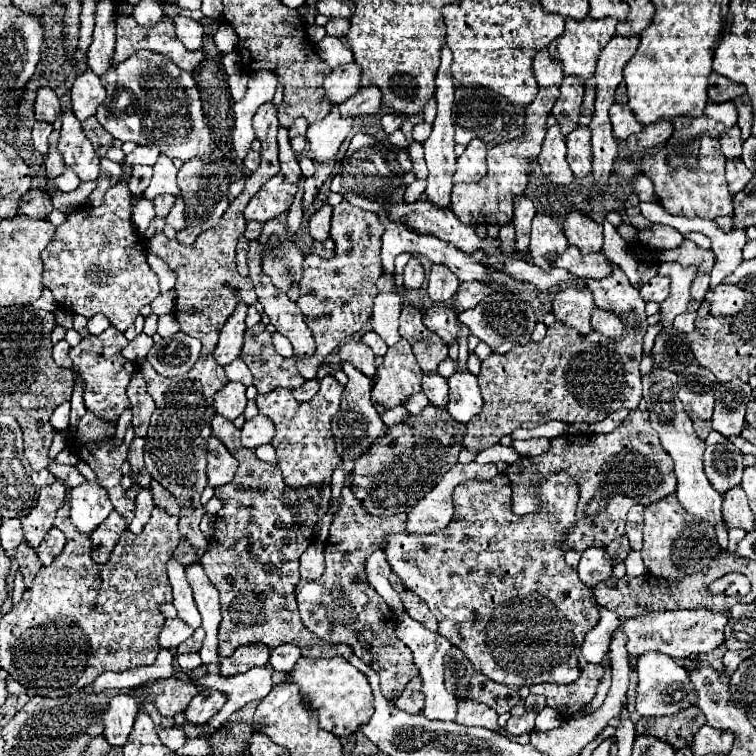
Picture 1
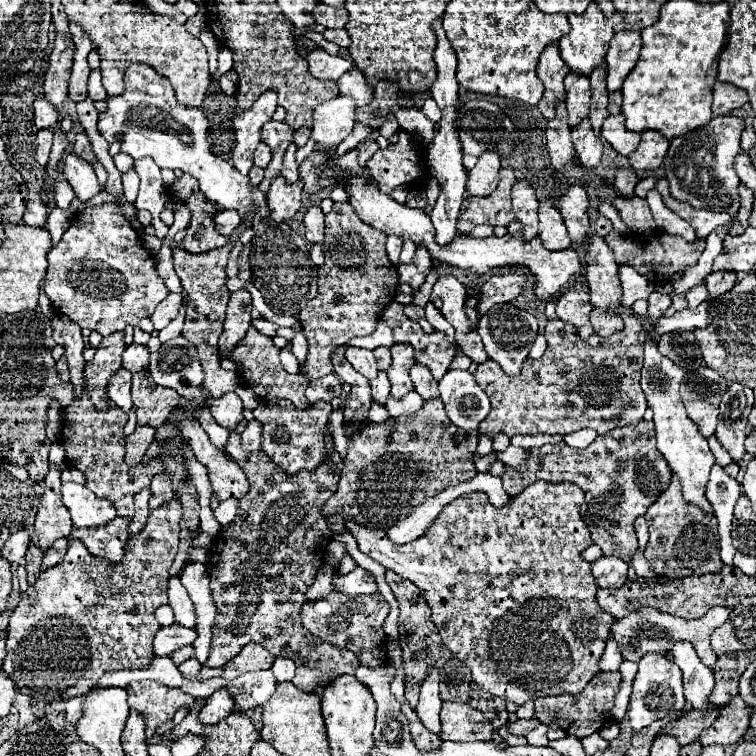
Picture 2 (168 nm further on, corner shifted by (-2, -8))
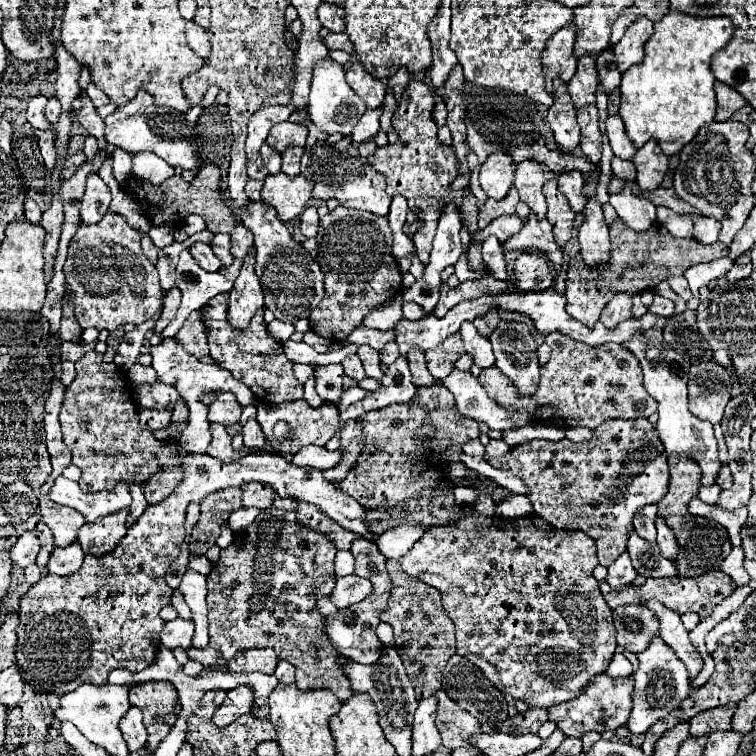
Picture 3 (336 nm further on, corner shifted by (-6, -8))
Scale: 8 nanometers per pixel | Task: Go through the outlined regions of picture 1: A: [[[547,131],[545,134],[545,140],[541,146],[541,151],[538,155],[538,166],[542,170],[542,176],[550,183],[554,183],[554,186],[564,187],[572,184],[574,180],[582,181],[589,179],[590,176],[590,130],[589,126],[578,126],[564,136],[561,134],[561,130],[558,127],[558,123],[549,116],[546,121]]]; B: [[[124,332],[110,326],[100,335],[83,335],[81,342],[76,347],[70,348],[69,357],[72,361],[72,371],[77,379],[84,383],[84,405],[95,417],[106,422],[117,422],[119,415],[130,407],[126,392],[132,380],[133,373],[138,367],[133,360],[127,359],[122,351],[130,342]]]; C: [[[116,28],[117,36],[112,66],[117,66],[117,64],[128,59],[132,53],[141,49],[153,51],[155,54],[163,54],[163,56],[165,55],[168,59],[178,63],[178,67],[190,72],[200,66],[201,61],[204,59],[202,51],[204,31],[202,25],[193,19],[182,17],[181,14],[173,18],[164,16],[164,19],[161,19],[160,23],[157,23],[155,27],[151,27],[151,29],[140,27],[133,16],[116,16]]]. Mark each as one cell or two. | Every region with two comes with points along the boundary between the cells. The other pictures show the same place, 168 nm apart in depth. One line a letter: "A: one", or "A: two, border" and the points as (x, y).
A: two, border (566, 136), (565, 158), (574, 179)
B: one
C: two, border (172, 18), (173, 33), (185, 48), (189, 51), (201, 50)

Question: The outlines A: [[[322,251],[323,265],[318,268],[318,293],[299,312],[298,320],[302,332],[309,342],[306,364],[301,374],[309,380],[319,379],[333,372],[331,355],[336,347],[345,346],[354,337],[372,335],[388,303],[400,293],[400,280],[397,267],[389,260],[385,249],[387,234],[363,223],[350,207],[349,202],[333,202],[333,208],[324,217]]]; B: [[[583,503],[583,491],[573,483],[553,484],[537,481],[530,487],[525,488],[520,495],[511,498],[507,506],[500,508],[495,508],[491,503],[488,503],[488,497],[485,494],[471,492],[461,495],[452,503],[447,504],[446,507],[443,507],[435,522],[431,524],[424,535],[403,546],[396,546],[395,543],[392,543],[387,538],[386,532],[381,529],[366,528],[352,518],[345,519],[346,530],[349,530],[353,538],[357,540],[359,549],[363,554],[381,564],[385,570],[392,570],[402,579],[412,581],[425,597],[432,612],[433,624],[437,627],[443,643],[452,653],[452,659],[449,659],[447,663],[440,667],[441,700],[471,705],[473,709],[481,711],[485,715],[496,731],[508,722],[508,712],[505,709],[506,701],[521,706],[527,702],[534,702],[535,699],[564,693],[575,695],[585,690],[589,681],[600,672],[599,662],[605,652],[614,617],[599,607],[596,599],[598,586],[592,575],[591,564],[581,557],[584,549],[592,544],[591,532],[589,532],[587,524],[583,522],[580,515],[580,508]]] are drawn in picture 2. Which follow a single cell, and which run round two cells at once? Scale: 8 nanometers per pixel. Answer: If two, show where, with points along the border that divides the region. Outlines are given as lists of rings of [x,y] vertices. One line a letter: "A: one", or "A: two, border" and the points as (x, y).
A: one
B: two, border (452, 656), (454, 655), (466, 666), (472, 678), (484, 690), (499, 696), (505, 701)

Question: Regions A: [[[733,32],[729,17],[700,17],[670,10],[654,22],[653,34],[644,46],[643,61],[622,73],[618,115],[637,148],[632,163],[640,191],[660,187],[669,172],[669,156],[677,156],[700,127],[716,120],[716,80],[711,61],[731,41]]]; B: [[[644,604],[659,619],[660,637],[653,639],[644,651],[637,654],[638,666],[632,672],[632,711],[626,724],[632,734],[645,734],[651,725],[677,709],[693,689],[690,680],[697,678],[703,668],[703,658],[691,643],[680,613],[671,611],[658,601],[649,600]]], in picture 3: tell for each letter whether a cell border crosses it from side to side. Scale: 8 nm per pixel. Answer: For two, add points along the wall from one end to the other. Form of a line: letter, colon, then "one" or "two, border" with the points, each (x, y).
A: two, border (637, 148), (651, 138), (668, 156)
B: two, border (660, 637), (684, 664), (690, 679)

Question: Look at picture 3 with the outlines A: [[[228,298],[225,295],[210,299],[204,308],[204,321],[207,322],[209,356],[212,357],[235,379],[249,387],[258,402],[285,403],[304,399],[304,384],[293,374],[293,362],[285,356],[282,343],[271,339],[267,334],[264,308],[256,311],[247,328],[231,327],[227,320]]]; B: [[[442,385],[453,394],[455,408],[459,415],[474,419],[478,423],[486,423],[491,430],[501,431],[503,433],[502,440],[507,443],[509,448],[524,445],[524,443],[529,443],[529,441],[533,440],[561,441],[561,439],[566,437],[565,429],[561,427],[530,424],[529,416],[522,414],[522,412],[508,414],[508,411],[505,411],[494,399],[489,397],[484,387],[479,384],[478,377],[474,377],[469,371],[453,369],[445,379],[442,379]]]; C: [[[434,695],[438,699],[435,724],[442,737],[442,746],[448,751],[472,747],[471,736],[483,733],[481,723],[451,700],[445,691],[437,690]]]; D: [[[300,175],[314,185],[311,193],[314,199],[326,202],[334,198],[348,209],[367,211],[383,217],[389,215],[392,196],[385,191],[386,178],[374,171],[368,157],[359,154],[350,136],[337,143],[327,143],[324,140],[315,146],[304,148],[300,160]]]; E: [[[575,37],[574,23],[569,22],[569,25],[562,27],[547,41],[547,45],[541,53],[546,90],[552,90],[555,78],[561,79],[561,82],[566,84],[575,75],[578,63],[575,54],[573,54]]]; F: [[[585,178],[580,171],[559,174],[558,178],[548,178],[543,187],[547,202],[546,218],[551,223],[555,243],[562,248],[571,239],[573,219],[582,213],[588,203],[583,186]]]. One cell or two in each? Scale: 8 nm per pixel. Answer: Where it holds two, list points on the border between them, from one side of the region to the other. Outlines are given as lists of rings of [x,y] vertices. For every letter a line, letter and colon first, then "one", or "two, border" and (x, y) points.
A: one
B: two, border (528, 423), (514, 427), (501, 431)
C: one
D: one
E: one
F: two, border (558, 178), (557, 189), (564, 196), (575, 214)

